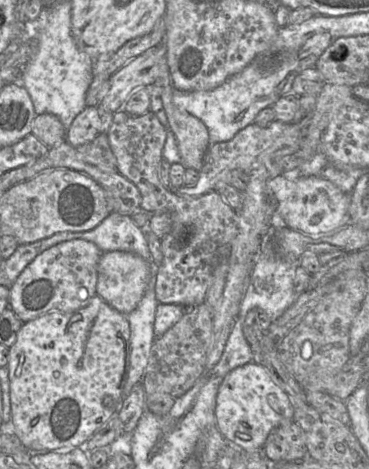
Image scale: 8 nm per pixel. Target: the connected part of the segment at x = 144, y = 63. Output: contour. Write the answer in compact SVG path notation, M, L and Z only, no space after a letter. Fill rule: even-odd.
M165 44L148 49L110 76L109 91L98 105L99 114L100 111L115 113L135 90L152 84L160 86L168 73Z

